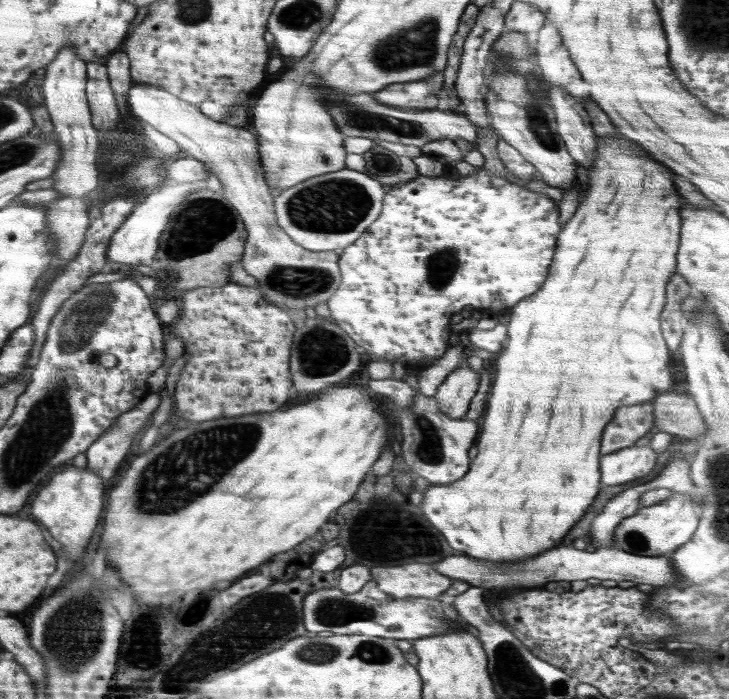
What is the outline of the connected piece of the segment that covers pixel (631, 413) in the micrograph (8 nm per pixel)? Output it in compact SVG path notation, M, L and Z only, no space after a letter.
M653 402L620 407L604 427L600 454L628 448L645 435L654 432Z

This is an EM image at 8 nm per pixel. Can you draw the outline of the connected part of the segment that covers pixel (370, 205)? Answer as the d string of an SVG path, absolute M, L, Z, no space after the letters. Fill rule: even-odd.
M352 168L304 180L273 197L276 222L298 245L308 251L340 251L356 242L383 210L384 186L371 175Z

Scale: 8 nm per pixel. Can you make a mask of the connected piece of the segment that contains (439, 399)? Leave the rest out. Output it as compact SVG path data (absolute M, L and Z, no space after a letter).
M469 366L454 369L437 388L433 398L442 413L462 419L479 385L479 375Z

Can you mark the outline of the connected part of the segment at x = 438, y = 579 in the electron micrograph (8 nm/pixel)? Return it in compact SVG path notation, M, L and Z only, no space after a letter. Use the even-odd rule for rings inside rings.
M416 562L396 566L396 568L376 566L369 570L369 573L377 584L378 591L390 594L390 596L396 594L396 599L404 599L406 596L432 598L448 590L452 584L448 576L438 574L432 566L428 566L428 576L426 576L426 564L416 564Z

